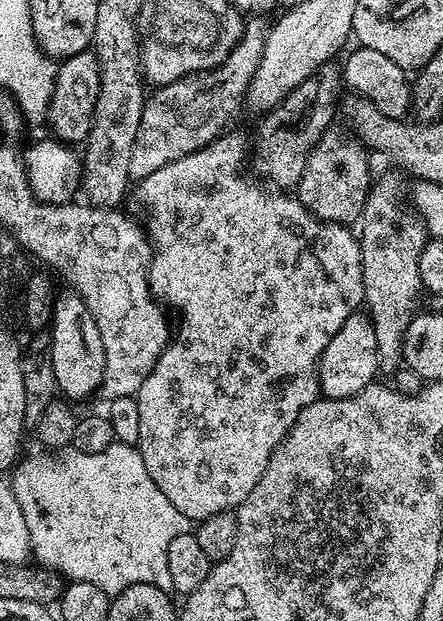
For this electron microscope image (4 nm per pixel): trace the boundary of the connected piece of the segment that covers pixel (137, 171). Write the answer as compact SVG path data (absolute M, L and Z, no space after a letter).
M260 16L247 19L244 33L223 64L205 70L203 74L191 74L188 78L159 87L156 95L145 101L142 124L138 124L138 136L130 156L129 179L150 176L150 172L158 172L158 168L166 168L166 164L201 150L225 133L227 126L224 125L235 116L239 106L245 105L248 85L258 68L258 60L262 60L266 33L263 20Z

